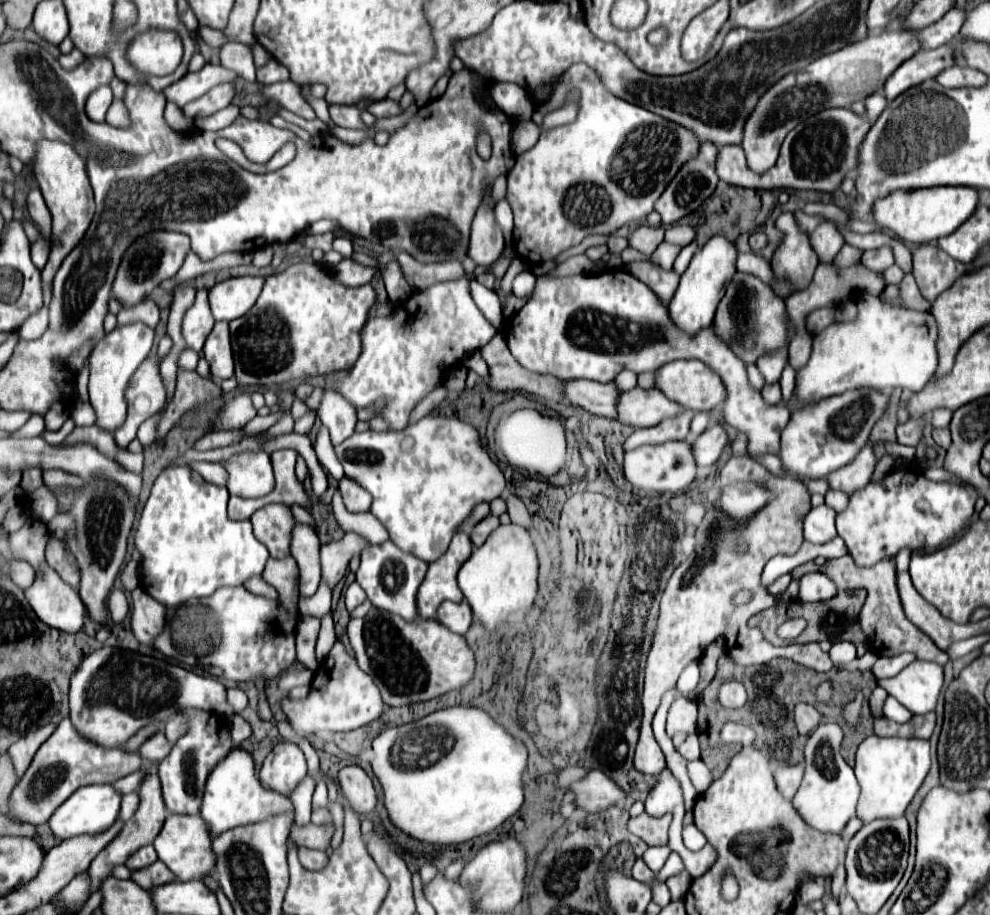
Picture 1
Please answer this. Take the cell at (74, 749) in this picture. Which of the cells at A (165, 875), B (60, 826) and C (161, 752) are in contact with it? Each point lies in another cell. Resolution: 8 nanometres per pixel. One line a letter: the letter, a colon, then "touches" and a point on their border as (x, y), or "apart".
A: apart
B: touches (75, 791)
C: touches (140, 757)

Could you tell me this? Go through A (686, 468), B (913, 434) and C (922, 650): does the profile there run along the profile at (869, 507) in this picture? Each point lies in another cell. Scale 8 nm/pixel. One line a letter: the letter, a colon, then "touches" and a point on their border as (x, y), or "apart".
A: apart
B: apart
C: touches (869, 566)

